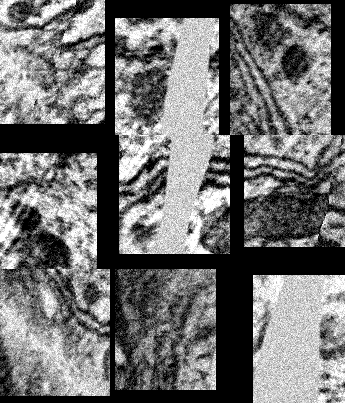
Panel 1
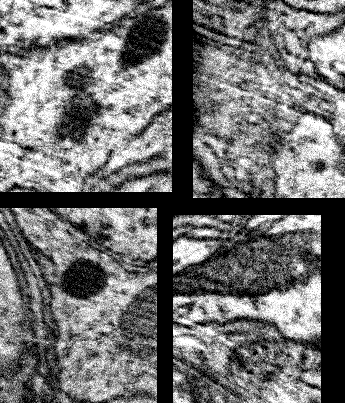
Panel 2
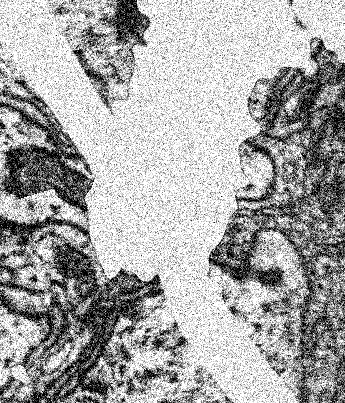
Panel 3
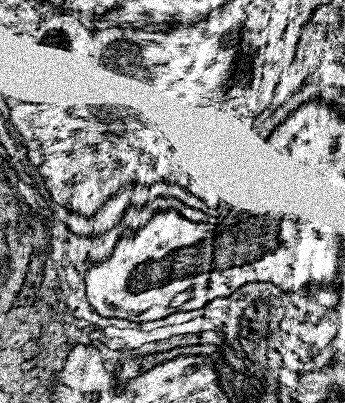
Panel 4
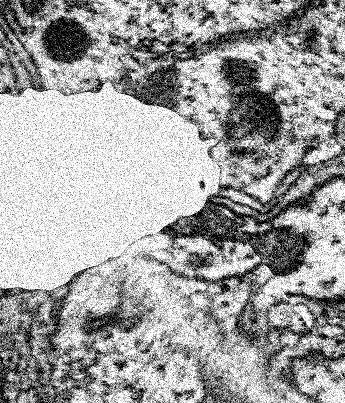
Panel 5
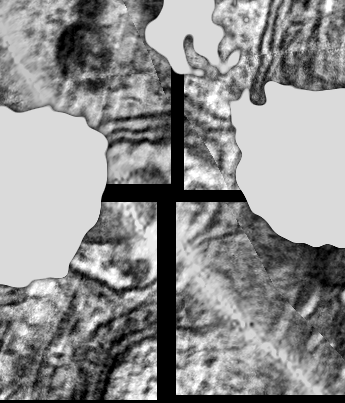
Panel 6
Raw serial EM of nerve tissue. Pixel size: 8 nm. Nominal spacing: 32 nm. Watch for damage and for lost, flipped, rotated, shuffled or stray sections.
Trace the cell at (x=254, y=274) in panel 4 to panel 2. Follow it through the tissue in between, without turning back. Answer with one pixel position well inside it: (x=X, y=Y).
(x=296, y=257)

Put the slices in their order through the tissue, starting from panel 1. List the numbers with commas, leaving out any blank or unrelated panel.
1, 6, 5, 3, 4, 2

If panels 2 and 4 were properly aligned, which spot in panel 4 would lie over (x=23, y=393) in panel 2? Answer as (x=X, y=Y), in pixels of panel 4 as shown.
(x=19, y=208)

